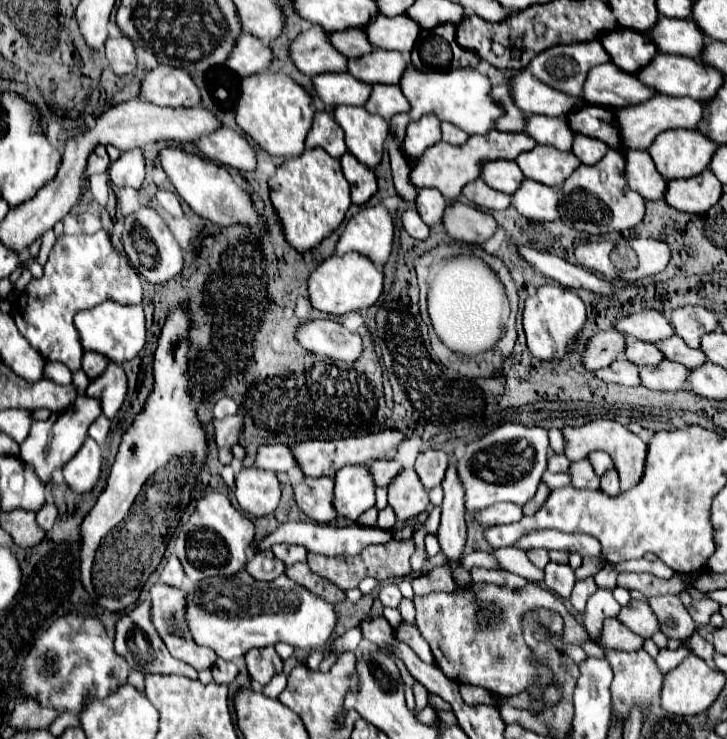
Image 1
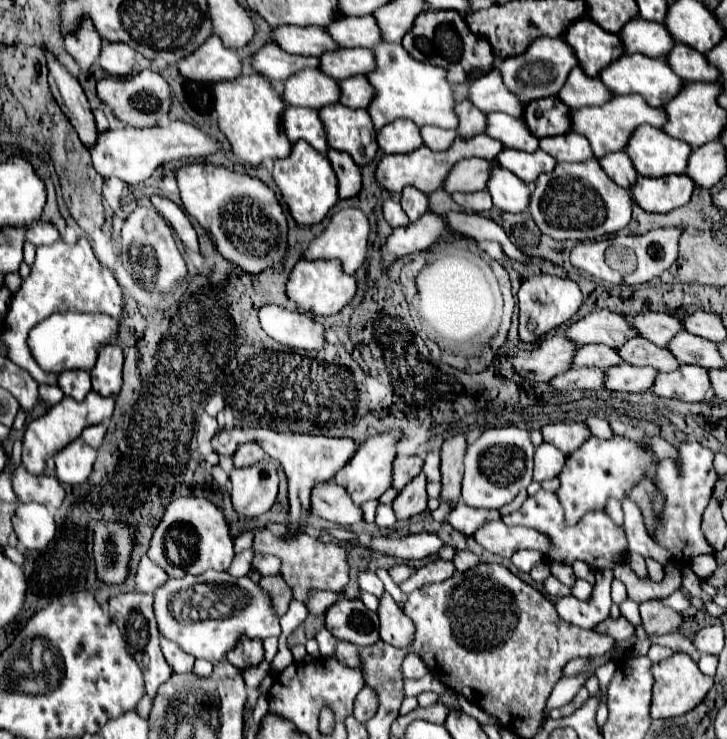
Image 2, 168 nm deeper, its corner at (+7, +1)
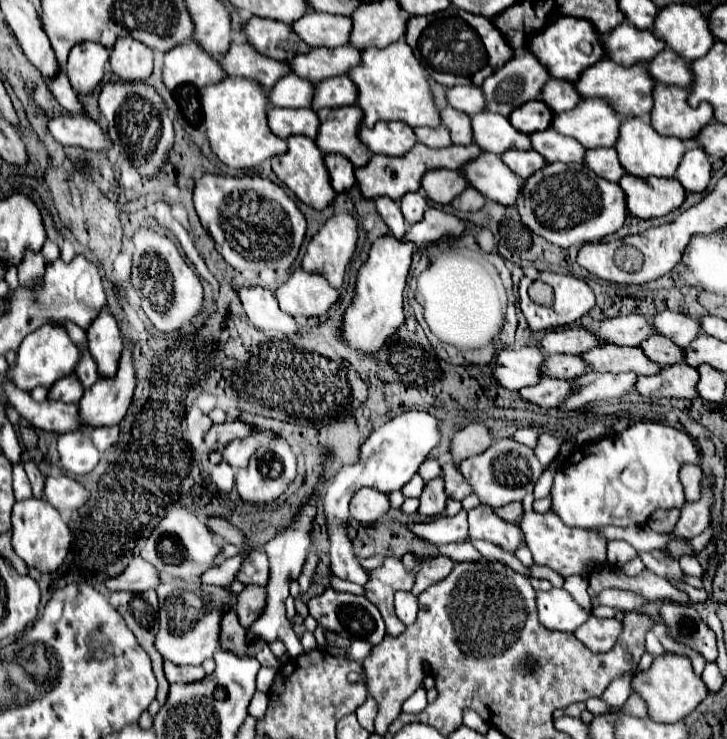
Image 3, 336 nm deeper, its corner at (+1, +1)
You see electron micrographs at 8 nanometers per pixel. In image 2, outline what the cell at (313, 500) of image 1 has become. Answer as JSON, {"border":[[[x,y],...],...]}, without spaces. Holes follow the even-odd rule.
{"border":[[[317,482],[311,490],[311,514],[339,526],[351,526],[363,520],[363,512],[353,504],[345,488],[329,482]]]}

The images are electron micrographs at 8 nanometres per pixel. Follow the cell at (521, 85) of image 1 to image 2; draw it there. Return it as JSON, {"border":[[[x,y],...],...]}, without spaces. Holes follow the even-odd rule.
{"border":[[[493,66],[493,70],[487,72],[485,76],[477,78],[471,84],[469,92],[471,92],[469,100],[477,108],[485,110],[487,114],[489,112],[507,112],[515,118],[523,118],[523,114],[525,114],[527,104],[503,84],[503,76],[497,66]]]}

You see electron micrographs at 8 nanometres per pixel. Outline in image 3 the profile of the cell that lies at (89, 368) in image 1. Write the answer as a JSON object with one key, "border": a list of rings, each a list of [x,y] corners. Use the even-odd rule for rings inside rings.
{"border":[[[71,374],[67,378],[59,378],[47,394],[47,400],[61,400],[61,402],[79,402],[83,396],[83,388],[79,386],[79,380]]]}

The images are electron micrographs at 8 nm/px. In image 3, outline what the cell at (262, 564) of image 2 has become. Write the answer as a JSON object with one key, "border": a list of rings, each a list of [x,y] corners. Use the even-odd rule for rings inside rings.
{"border":[[[253,550],[245,556],[241,570],[235,574],[235,580],[243,582],[245,586],[255,584],[255,586],[265,586],[267,584],[267,574],[269,574],[269,562],[267,554],[263,550]]]}

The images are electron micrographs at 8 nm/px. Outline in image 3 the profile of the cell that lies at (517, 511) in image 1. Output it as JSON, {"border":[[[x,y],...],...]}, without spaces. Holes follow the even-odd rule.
{"border":[[[461,510],[455,516],[439,516],[431,522],[415,522],[415,524],[405,524],[405,526],[415,536],[439,546],[445,542],[455,542],[455,540],[467,538],[467,512]]]}

